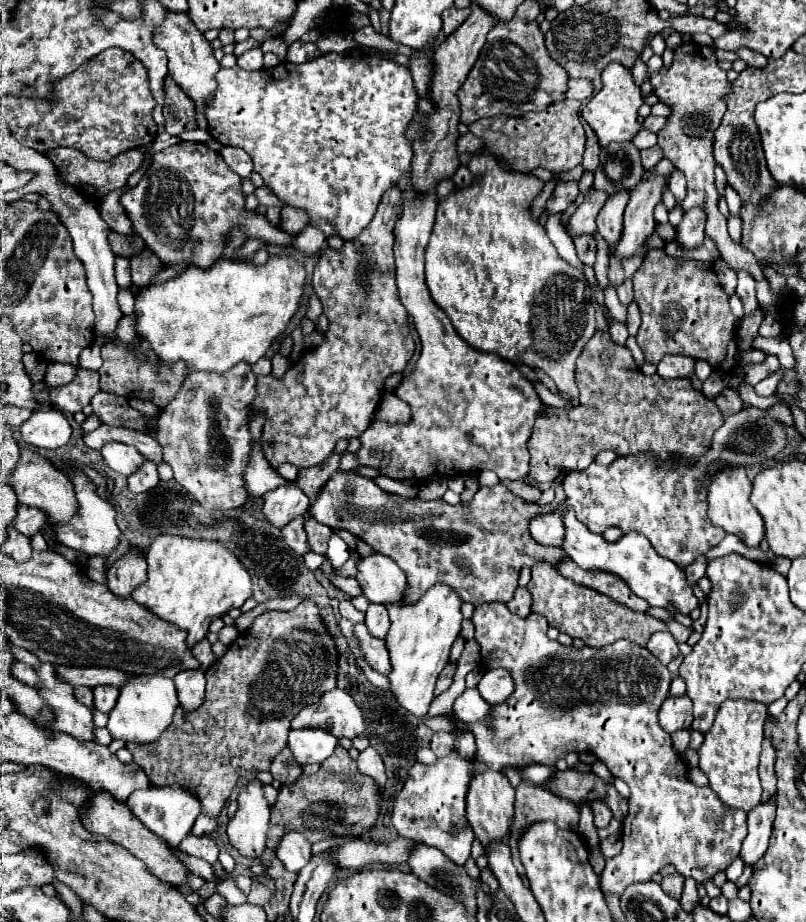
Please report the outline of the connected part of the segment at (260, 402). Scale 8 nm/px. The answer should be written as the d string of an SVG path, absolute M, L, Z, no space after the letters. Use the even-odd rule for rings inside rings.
M373 243L365 251L357 247L345 247L341 251L325 249L315 265L313 289L323 303L323 313L329 319L329 329L319 347L305 351L305 355L287 369L283 377L263 375L257 377L257 397L249 405L249 419L263 415L263 453L265 459L279 467L281 463L293 463L295 467L311 467L321 463L335 447L339 439L359 437L371 423L375 409L383 397L385 379L393 373L401 373L415 349L409 335L407 311L399 301L395 285L393 243Z

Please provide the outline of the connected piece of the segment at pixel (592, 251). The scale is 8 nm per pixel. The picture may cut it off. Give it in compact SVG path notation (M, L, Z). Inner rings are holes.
M593 235L573 237L573 243L575 243L575 249L577 249L579 259L581 259L585 265L593 265L593 263L595 263L595 255L597 255L597 245L595 245Z

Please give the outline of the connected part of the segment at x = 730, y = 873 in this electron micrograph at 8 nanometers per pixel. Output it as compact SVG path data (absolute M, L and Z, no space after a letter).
M737 857L731 865L725 870L727 880L735 882L743 873L745 864L740 857Z

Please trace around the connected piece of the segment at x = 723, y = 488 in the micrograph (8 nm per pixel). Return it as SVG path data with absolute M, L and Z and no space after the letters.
M717 463L717 469L713 473L707 471L703 475L701 483L705 483L705 487L707 487L707 503L709 503L711 523L725 529L727 533L733 533L733 535L745 539L745 543L749 547L757 547L761 543L761 539L765 537L765 531L763 531L761 515L757 515L757 511L749 503L751 481L745 475L745 469L743 467L727 467L725 463Z

